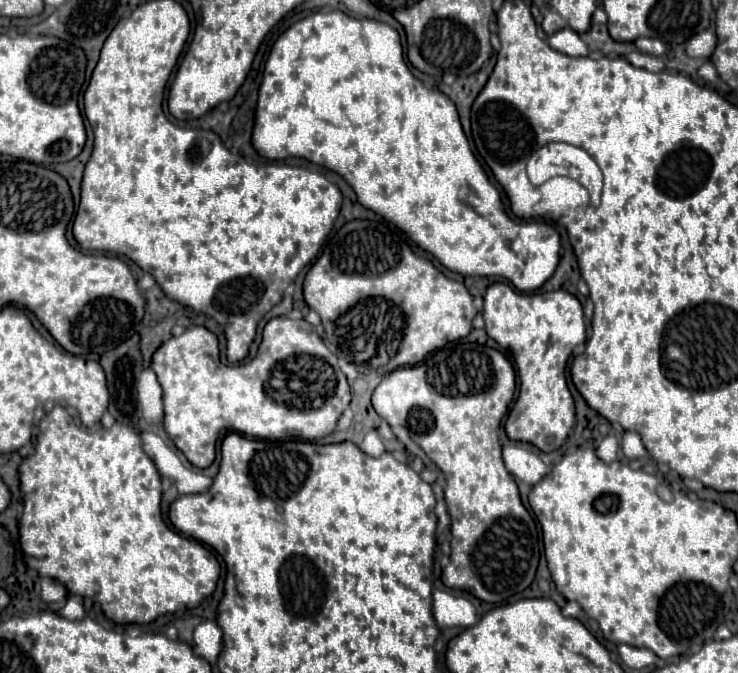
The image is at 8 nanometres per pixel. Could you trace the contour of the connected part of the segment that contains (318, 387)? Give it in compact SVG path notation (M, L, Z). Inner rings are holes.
M287 316L269 320L263 328L263 340L255 358L241 366L223 366L219 362L215 334L205 326L187 328L181 336L169 338L155 350L151 358L151 370L157 374L157 380L163 388L163 424L173 444L193 466L207 468L215 460L217 438L227 432L239 432L249 438L263 438L266 442L269 442L269 431L280 434L281 439L289 434L302 441L315 441L333 434L337 418L349 406L349 386L345 374L337 368L333 354L317 336L315 328L311 324L309 328L303 324L303 320L291 320ZM305 352L315 358L325 358L325 370L319 362L307 362L307 366L301 366L301 386L269 384L267 394L265 382L269 380L275 362L287 364L287 356ZM333 368L337 376L335 390ZM329 398L333 398L333 406L329 406Z

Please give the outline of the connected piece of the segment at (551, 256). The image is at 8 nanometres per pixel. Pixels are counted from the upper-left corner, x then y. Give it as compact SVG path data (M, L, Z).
M333 10L327 14L317 12L313 16L307 16L299 22L295 22L291 28L287 28L275 40L275 44L269 52L269 58L265 62L263 80L259 86L259 100L257 100L257 108L255 108L255 124L253 124L251 144L259 152L259 156L269 158L269 160L283 160L289 156L299 156L299 158L305 158L313 164L327 168L327 170L337 172L353 188L359 204L373 210L375 214L383 216L387 222L395 224L419 248L433 254L445 268L449 268L453 272L459 272L463 276L503 276L519 292L531 292L531 290L541 288L557 268L557 262L559 262L559 234L557 234L557 230L551 224L545 224L539 220L531 220L531 222L515 220L509 214L505 214L499 190L489 182L487 174L483 172L481 164L475 160L475 156L469 148L469 142L463 134L455 104L441 90L425 88L421 84L421 80L417 80L409 72L407 64L403 62L403 48L401 48L399 34L397 34L397 30L393 30L385 22L377 22L377 20L369 20L369 18L349 18L341 10Z

